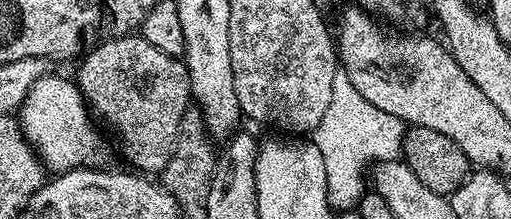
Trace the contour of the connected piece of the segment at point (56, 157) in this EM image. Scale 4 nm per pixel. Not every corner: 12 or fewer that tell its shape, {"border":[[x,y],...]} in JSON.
{"border":[[45,76],[20,107],[50,172],[98,168],[106,150],[88,103]]}

